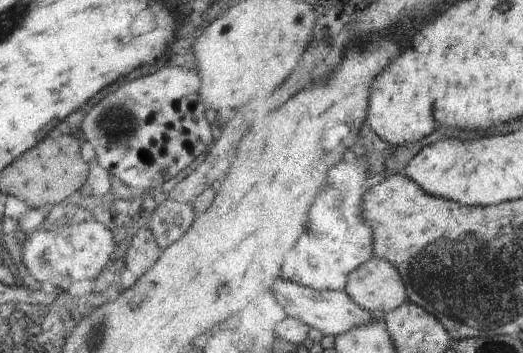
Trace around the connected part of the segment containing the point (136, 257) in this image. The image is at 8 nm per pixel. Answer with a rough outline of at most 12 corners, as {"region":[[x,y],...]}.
{"region":[[148,226],[132,235],[125,267],[139,279],[161,256]]}

